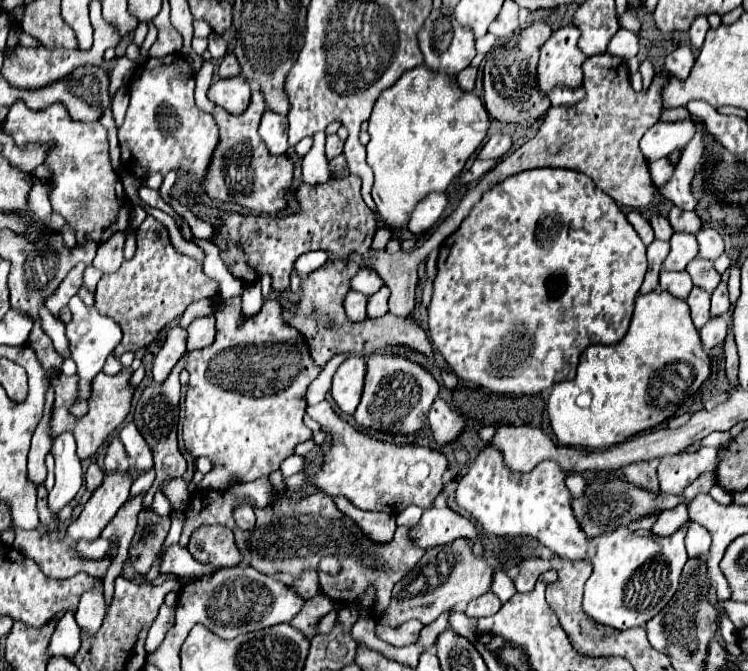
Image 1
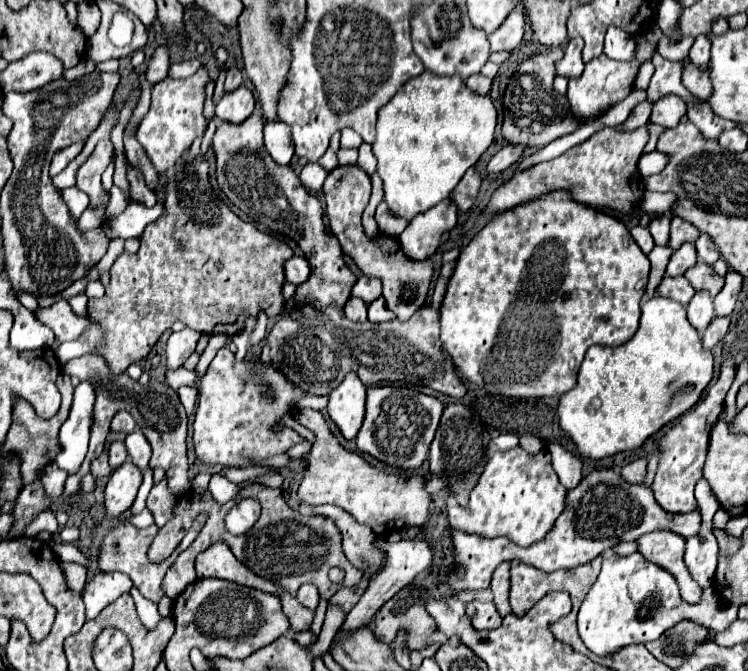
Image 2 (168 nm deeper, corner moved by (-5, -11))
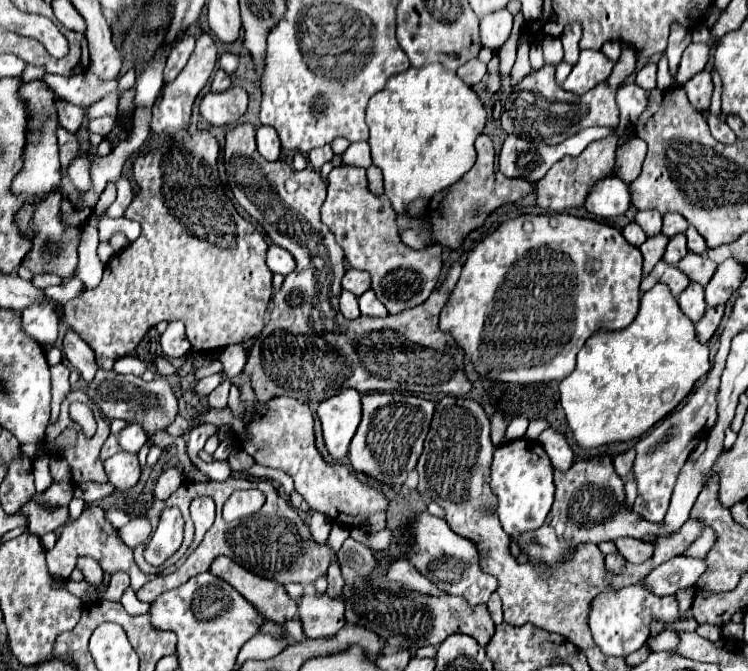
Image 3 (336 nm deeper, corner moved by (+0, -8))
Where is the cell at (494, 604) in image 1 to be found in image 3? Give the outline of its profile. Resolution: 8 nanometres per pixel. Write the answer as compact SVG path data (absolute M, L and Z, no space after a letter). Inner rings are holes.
M371 575L355 581L351 587L343 587L345 619L351 625L359 625L379 635L387 649L407 649L435 645L439 647L449 635L463 633L475 637L481 647L487 647L489 639L495 635L495 623L487 611L487 605L467 605L461 597L429 597L423 593L407 591L397 581L389 581L383 575Z

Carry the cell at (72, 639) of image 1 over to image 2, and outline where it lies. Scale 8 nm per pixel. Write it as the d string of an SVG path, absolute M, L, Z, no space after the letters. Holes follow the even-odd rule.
M120 572L96 574L82 592L82 600L86 604L86 620L96 618L110 600L116 600L120 594L130 592L132 586L132 580Z

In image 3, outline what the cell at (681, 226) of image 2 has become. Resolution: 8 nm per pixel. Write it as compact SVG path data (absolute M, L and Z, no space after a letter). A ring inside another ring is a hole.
M667 213L667 215L663 215L663 229L661 231L667 237L673 237L677 233L685 233L687 227L689 227L689 223L685 221L683 215L679 215L679 213Z

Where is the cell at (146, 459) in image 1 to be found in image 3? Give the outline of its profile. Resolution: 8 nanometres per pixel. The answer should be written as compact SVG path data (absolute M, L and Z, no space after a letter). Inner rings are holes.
M127 425L119 433L119 445L123 451L137 453L145 443L147 443L147 433L143 429L139 429L139 425Z

